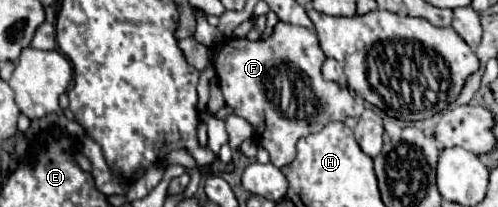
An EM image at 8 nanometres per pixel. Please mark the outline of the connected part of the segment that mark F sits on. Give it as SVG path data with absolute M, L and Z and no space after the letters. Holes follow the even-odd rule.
M282 20L266 40L230 38L218 46L214 68L226 106L254 128L256 144L270 154L270 162L278 168L292 164L296 142L302 136L320 132L330 122L344 122L354 116L354 98L348 88L324 80L324 60L326 56L312 30ZM300 106L306 110L306 118L298 114Z

